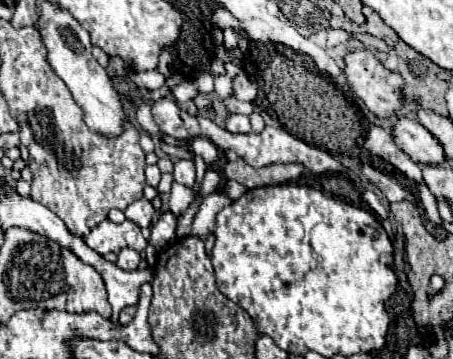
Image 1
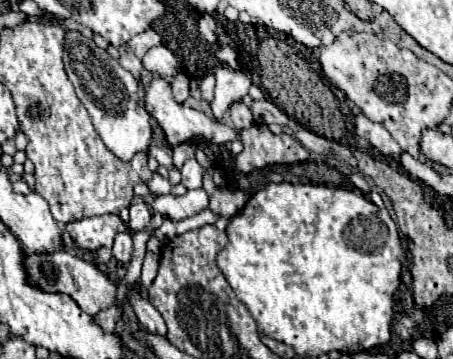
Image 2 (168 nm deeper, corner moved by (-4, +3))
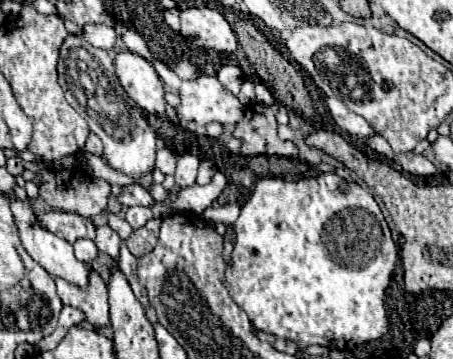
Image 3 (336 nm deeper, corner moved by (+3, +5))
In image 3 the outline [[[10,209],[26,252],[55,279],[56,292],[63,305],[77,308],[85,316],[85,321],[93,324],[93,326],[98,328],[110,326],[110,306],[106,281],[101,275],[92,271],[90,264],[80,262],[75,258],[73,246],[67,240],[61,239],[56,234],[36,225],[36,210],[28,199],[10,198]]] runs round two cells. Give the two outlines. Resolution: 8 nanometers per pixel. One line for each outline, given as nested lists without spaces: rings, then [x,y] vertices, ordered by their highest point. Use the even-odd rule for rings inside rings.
[[[10,198],[10,209],[19,230],[22,244],[35,262],[39,263],[42,268],[45,268],[47,273],[54,279],[66,280],[66,283],[73,284],[74,287],[79,288],[89,284],[89,277],[92,271],[90,264],[80,262],[75,258],[73,246],[67,240],[61,239],[56,234],[52,234],[52,232],[48,232],[45,228],[36,225],[36,210],[28,199]]]
[[[91,271],[89,284],[83,288],[74,287],[66,280],[55,279],[56,292],[63,305],[77,308],[85,321],[98,328],[110,326],[110,306],[106,281],[96,271]]]

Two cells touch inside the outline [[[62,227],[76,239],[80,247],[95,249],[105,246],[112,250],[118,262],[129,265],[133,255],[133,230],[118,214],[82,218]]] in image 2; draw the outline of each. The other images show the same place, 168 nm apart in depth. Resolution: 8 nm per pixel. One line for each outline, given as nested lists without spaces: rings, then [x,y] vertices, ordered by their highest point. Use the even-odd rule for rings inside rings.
[[[104,214],[82,218],[77,222],[63,225],[64,229],[76,239],[80,247],[88,249],[113,248],[115,237],[118,233],[127,233],[132,235],[130,225],[126,224],[118,214]]]
[[[118,233],[111,250],[113,257],[116,258],[118,262],[129,265],[133,255],[132,235],[127,233]]]

